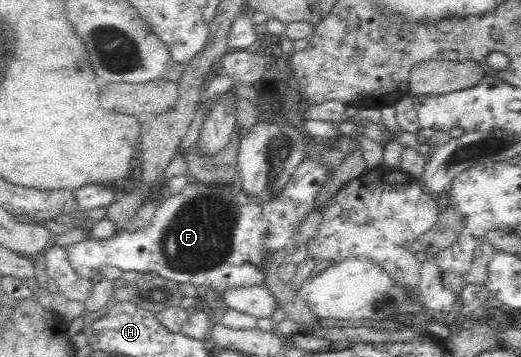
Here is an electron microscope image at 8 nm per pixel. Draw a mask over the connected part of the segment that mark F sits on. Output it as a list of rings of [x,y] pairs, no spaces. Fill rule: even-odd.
[[[308,153],[284,185],[280,197],[266,205],[249,199],[239,185],[211,187],[186,185],[181,194],[159,199],[159,207],[146,225],[135,231],[122,229],[112,237],[97,240],[88,236],[80,242],[62,246],[69,264],[82,277],[117,267],[122,271],[154,273],[177,283],[212,286],[222,301],[222,292],[236,287],[263,285],[261,263],[270,250],[282,250],[312,203],[329,173],[317,161],[319,153]]]

